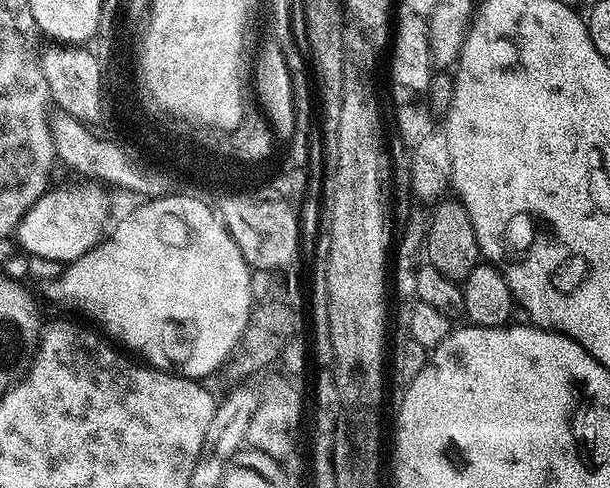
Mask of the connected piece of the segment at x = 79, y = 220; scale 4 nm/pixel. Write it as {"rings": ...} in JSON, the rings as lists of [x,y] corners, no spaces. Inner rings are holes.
{"rings":[[[94,181],[74,182],[78,183],[70,183],[67,187],[51,186],[18,222],[16,243],[26,255],[65,265],[76,262],[102,242],[111,222],[107,188]]]}

